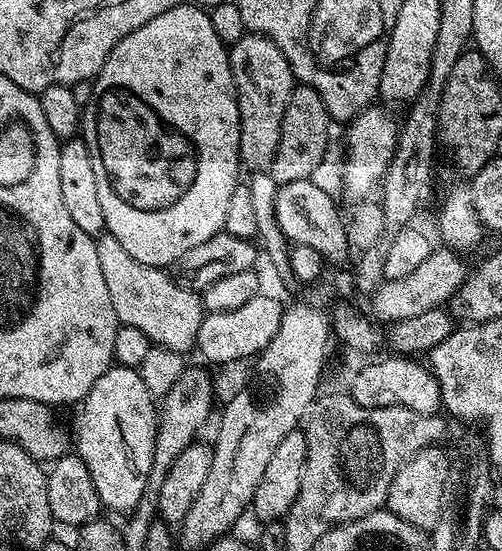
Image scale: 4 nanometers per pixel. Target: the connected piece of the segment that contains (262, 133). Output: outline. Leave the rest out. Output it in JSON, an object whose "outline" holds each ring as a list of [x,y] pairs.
{"outline":[[[243,35],[230,44],[229,54],[239,106],[239,161],[246,170],[248,167],[248,172],[263,173],[273,165],[273,157],[277,157],[285,105],[297,80],[289,61],[285,61],[285,53],[263,35]]]}

